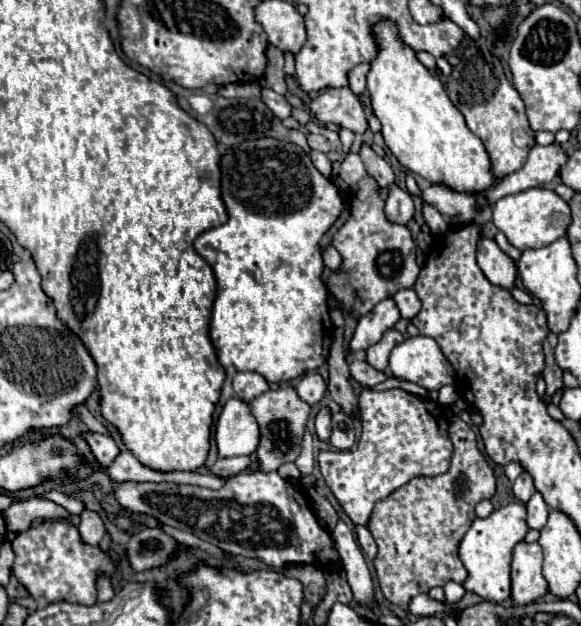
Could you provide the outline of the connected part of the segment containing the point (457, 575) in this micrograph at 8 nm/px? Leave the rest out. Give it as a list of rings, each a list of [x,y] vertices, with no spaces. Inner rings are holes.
[[[459,416],[451,418],[449,438],[453,456],[449,470],[441,476],[417,476],[379,500],[373,508],[369,532],[373,534],[379,552],[373,560],[383,596],[407,610],[413,596],[427,592],[433,586],[443,586],[447,580],[465,582],[467,572],[459,560],[457,544],[475,520],[475,506],[495,494],[495,476],[485,456],[477,448],[477,436]]]

